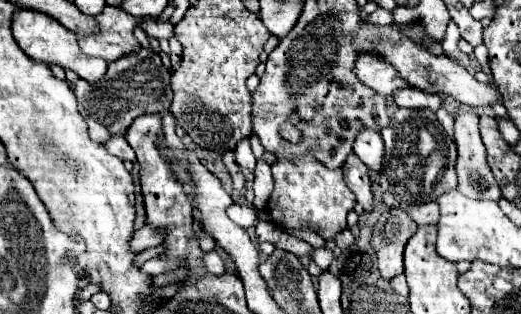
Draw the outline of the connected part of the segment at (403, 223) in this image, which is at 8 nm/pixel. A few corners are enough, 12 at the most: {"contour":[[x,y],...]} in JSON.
{"contour":[[405,211],[381,213],[373,247],[383,279],[403,273],[403,247],[417,225]]}

